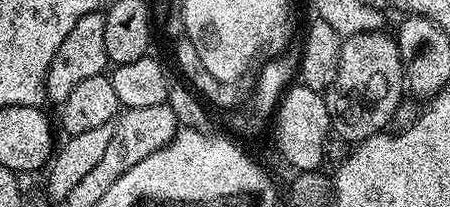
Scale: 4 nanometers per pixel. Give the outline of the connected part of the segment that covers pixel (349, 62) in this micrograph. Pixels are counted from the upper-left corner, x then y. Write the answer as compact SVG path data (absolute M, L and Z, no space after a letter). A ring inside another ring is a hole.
M386 32L349 35L339 50L338 71L332 83L333 90L334 99L331 97L328 105L330 107L330 124L335 135L343 133L344 141L350 142L349 144L357 144L372 137L373 134L379 133L380 128L385 127L382 125L385 124L386 118L392 117L397 112L402 100L402 92L404 94L406 90L405 74L397 41L391 35L389 38ZM346 114L348 117L354 118L354 123L347 130Z

